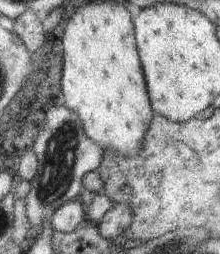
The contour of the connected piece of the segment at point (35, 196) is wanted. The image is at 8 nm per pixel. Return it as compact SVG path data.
M64 105L52 107L48 115L45 115L32 148L38 159L38 169L30 180L32 187L24 201L26 221L36 232L40 229L40 223L44 219L49 219L58 207L80 197L80 191L84 190L84 175L98 170L104 154L100 145L86 137L78 115Z

